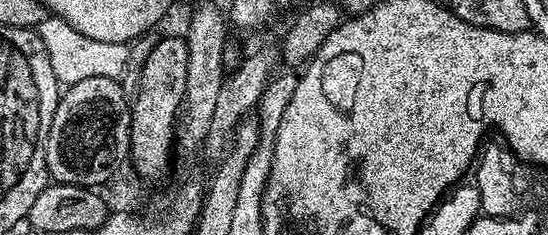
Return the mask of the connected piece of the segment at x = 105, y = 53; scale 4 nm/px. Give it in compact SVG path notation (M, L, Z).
M54 17L42 19L39 22L37 34L43 38L45 49L49 53L49 61L53 65L53 73L58 77L60 84L70 85L85 77L117 73L122 91L128 97L134 96L138 91L145 61L163 38L158 30L152 29L132 40L129 46L125 43L95 41L93 37L87 37L85 33L77 33L77 29L73 29L73 25L69 25L65 20Z

